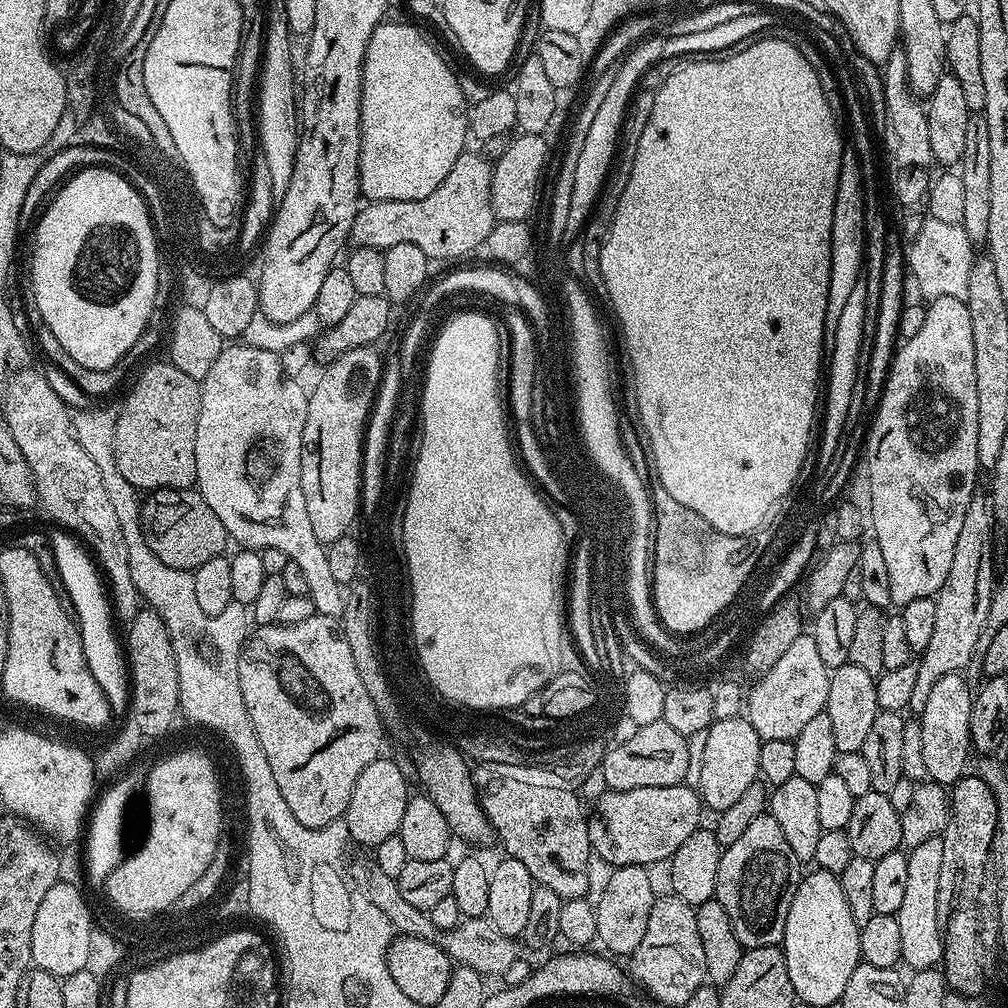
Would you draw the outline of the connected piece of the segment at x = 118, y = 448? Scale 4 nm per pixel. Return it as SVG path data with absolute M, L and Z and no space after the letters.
M171 362L152 364L136 380L128 392L124 405L116 412L114 430L114 458L118 474L138 490L158 488L190 488L196 483L196 455L194 442L198 434L198 410L200 409L200 381L182 374Z

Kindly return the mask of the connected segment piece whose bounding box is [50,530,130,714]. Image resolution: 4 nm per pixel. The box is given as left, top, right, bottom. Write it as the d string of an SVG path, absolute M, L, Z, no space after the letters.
M56 530L60 532L51 533L52 549L58 562L58 574L62 574L63 595L70 598L72 603L71 611L74 613L74 619L80 629L82 638L82 650L86 654L86 662L90 666L90 674L94 674L94 682L102 686L102 694L106 694L108 705L112 707L113 713L120 714L120 711L127 709L130 704L130 677L128 675L128 662L125 649L116 641L116 632L112 629L112 620L114 621L114 609L110 603L109 593L106 591L105 581L102 579L102 573L89 549L73 533L67 530Z

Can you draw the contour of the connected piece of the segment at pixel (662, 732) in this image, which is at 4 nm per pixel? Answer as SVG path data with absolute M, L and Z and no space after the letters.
M664 719L639 725L628 742L606 752L599 764L609 790L642 790L646 786L674 786L685 783L688 772L689 741Z

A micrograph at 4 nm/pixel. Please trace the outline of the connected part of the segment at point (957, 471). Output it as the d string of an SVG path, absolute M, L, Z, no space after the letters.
M938 298L927 305L926 322L922 322L918 335L903 341L895 349L892 365L888 367L884 393L871 420L866 432L866 448L872 451L868 456L867 507L870 509L870 532L876 535L873 536L874 543L882 546L882 559L890 574L892 603L903 606L914 602L914 598L935 597L942 582L946 582L946 574L950 574L950 562L954 558L954 546L958 543L958 533L962 530L962 517L966 515L966 506L970 506L973 496L978 492L976 475L981 475L982 472L978 462L978 386L974 382L974 333L970 330L970 310L965 301L958 298Z

